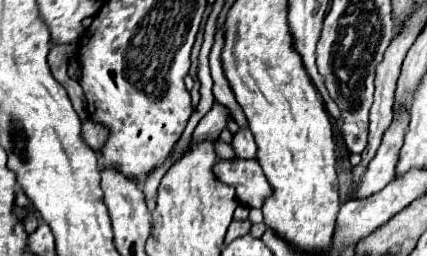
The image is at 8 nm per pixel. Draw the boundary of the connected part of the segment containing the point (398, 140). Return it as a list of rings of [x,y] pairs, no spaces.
[[[406,109],[392,111],[392,123],[382,135],[382,145],[378,147],[374,159],[370,161],[366,173],[362,175],[362,181],[358,183],[356,189],[356,199],[370,197],[384,189],[396,175],[396,163],[398,163],[398,153],[406,135],[406,125],[408,125],[408,113]]]

